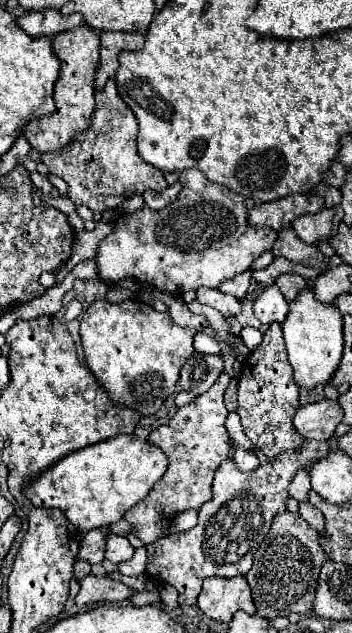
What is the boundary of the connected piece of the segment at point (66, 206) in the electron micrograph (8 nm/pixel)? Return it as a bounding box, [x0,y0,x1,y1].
[46,196,76,214]

